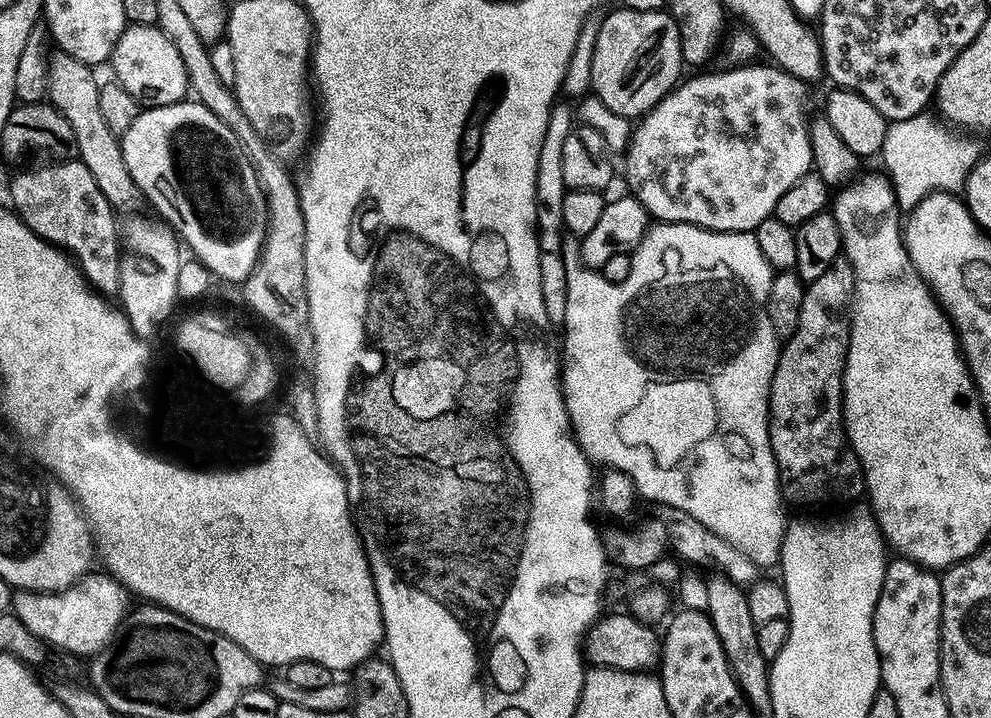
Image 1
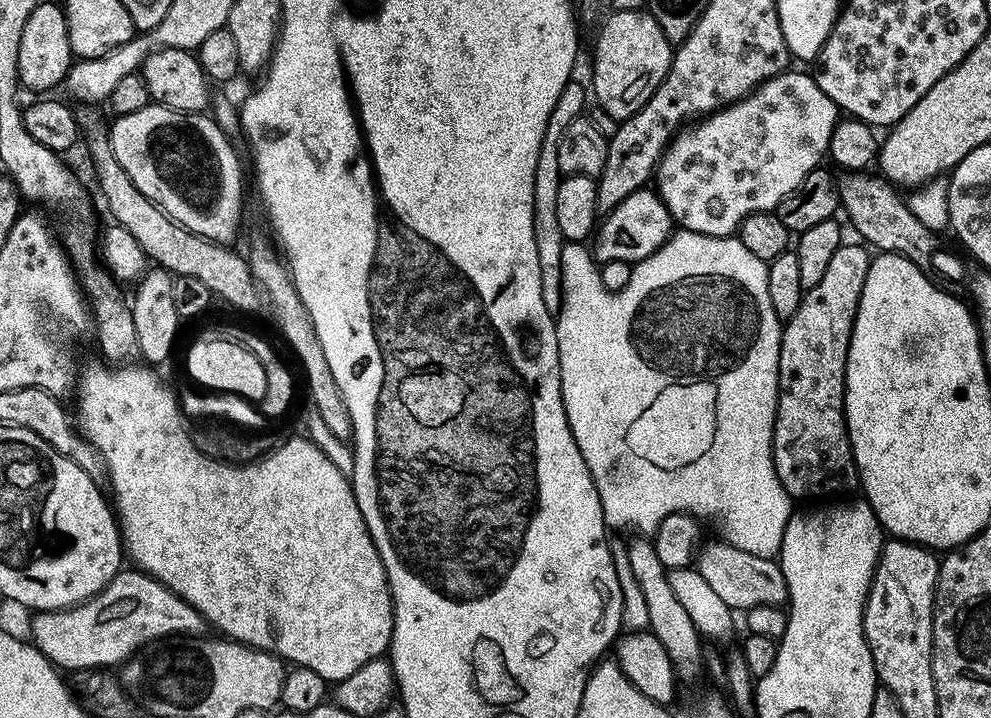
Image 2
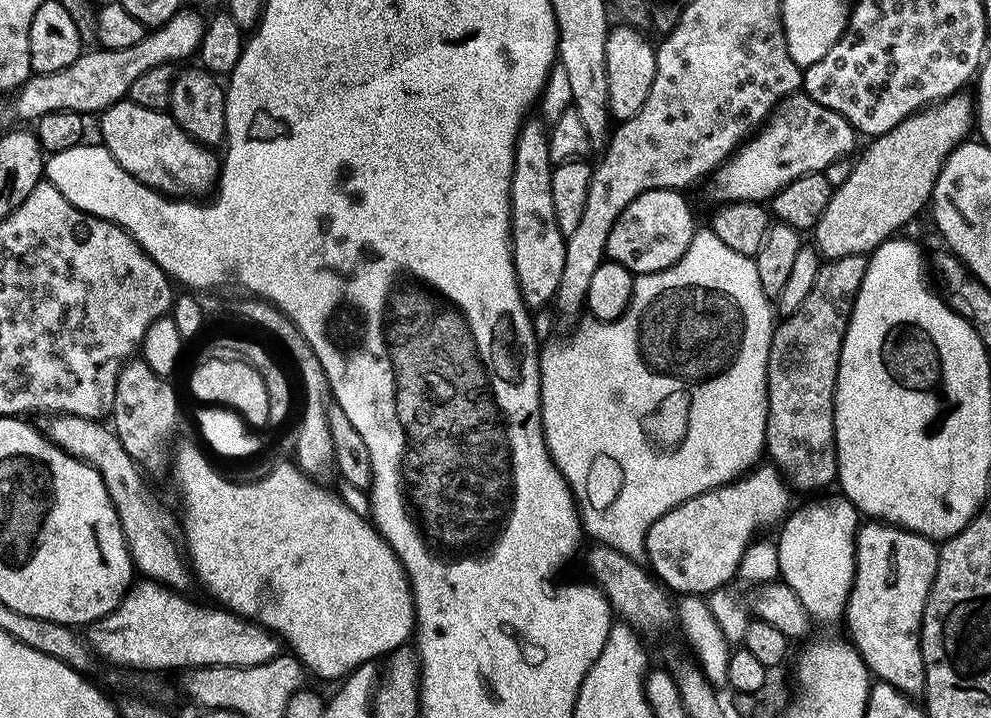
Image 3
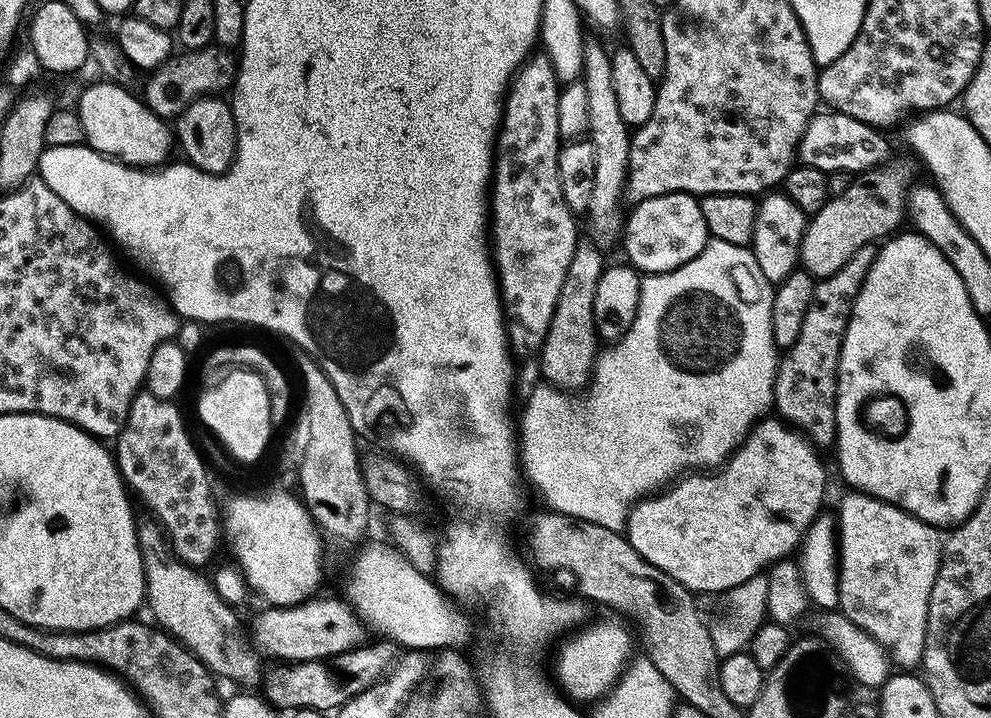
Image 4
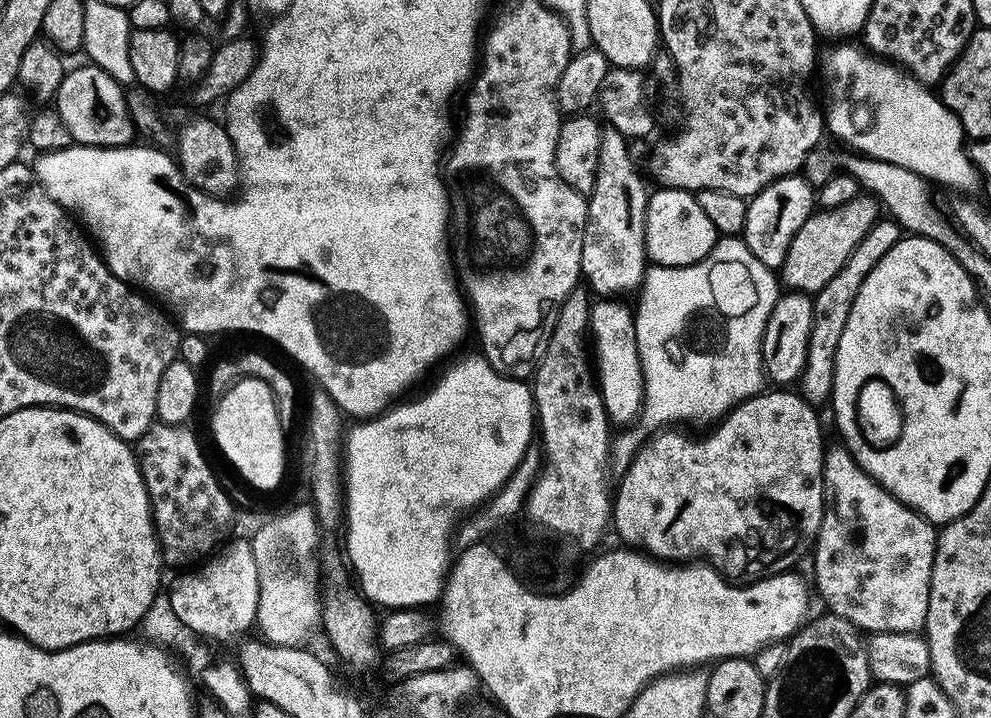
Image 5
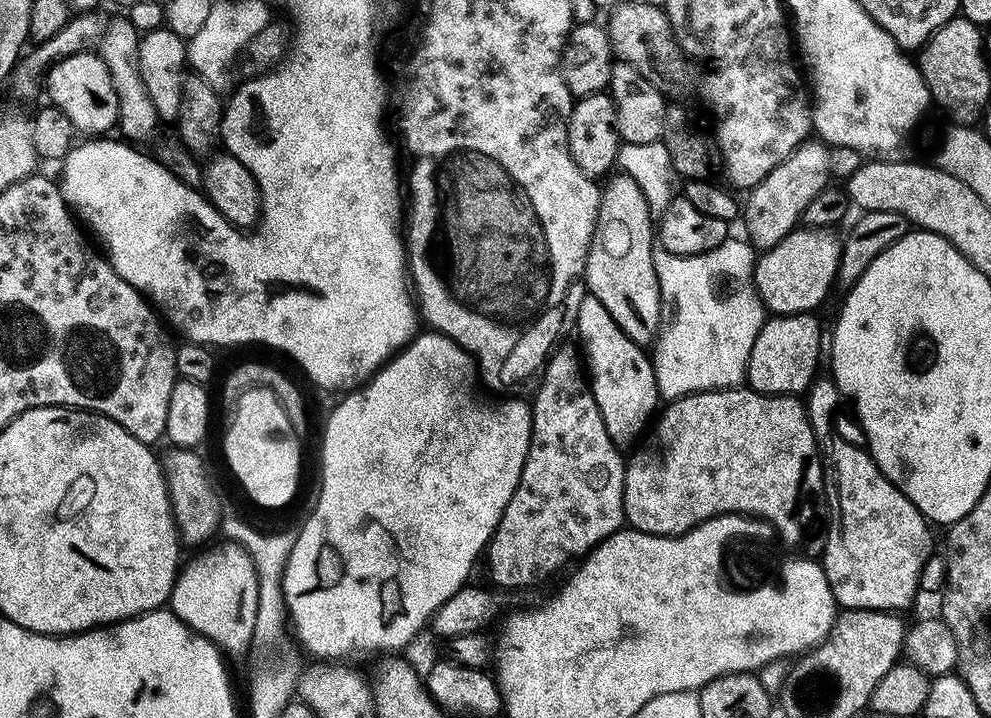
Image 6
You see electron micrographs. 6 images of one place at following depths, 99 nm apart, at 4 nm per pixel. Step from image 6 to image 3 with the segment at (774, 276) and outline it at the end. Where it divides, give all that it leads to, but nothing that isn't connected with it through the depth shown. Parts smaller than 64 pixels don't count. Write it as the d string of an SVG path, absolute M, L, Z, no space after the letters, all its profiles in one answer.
M957 94L947 96L921 108L913 116L908 116L894 130L875 137L872 144L860 157L855 157L850 178L834 189L830 202L816 223L814 235L815 247L821 257L837 260L843 256L863 256L871 254L886 240L897 235L899 228L904 228L920 211L925 211L926 205L932 199L932 191L936 185L942 166L948 161L948 156L960 144L969 139L968 131L974 128L974 100L971 95Z

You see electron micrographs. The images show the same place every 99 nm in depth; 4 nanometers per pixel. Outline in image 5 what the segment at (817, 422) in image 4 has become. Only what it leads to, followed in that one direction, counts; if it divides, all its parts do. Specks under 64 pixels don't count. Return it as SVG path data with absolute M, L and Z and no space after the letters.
M881 218L876 220L866 230L866 234L858 242L858 246L850 254L850 258L812 296L814 306L814 322L810 326L810 344L806 350L806 366L802 370L798 381L798 391L809 404L820 406L820 403L827 401L832 395L832 383L834 382L834 366L838 354L838 342L842 342L842 330L846 330L846 321L850 318L850 310L854 310L854 298L858 298L858 290L862 290L862 282L868 280L868 275L878 266L880 259L902 238L902 229L895 220Z

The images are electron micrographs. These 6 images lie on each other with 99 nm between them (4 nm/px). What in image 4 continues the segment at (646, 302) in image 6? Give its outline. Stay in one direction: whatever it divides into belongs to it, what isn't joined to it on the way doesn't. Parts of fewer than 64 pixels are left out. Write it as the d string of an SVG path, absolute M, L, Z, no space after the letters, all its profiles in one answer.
M592 42L584 45L584 71L582 82L586 86L586 99L590 105L590 126L587 139L594 146L594 194L590 194L590 206L586 213L587 219L592 219L592 228L596 235L608 240L611 236L619 237L622 232L622 212L620 216L620 199L626 196L628 183L628 159L630 158L630 125L622 122L622 114L618 110L618 94L614 94L614 74L612 73L612 58L609 49Z

